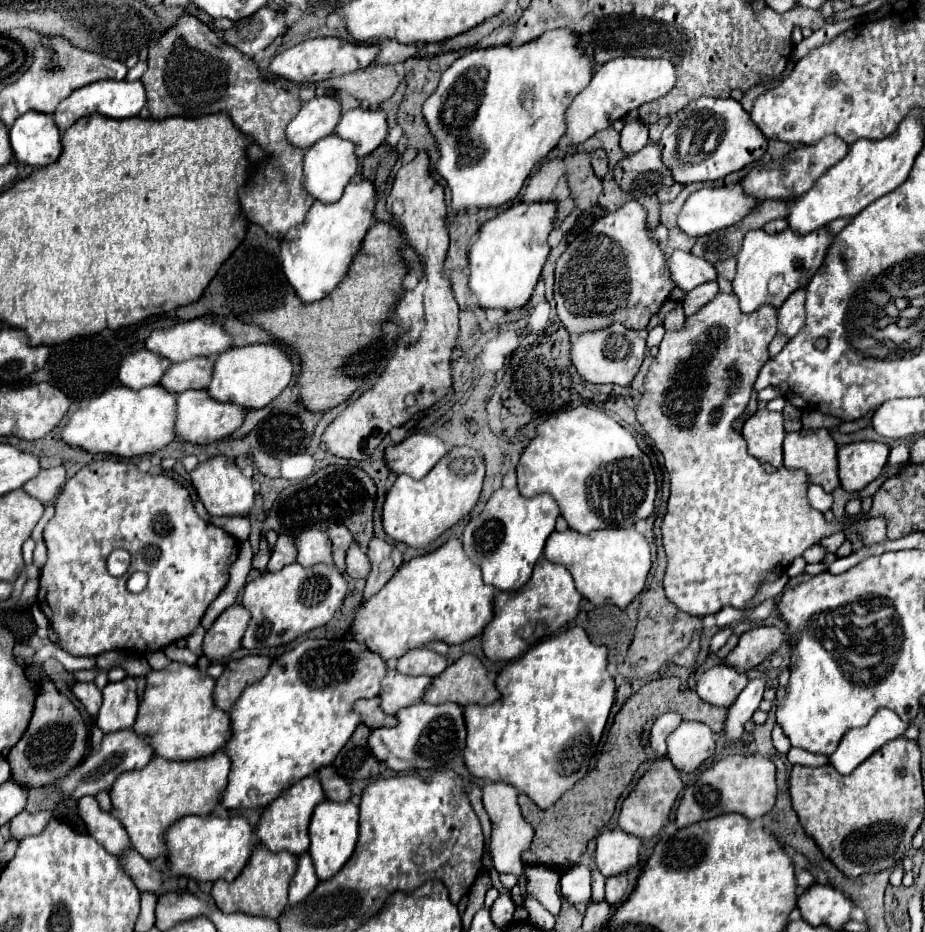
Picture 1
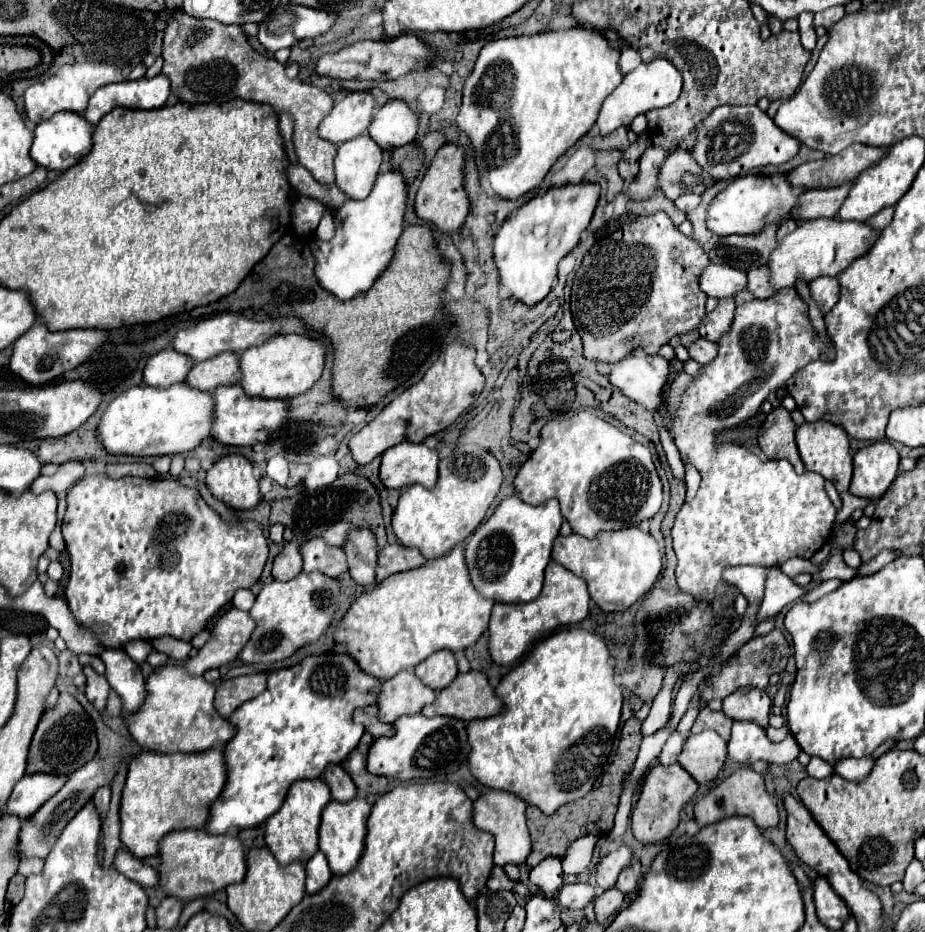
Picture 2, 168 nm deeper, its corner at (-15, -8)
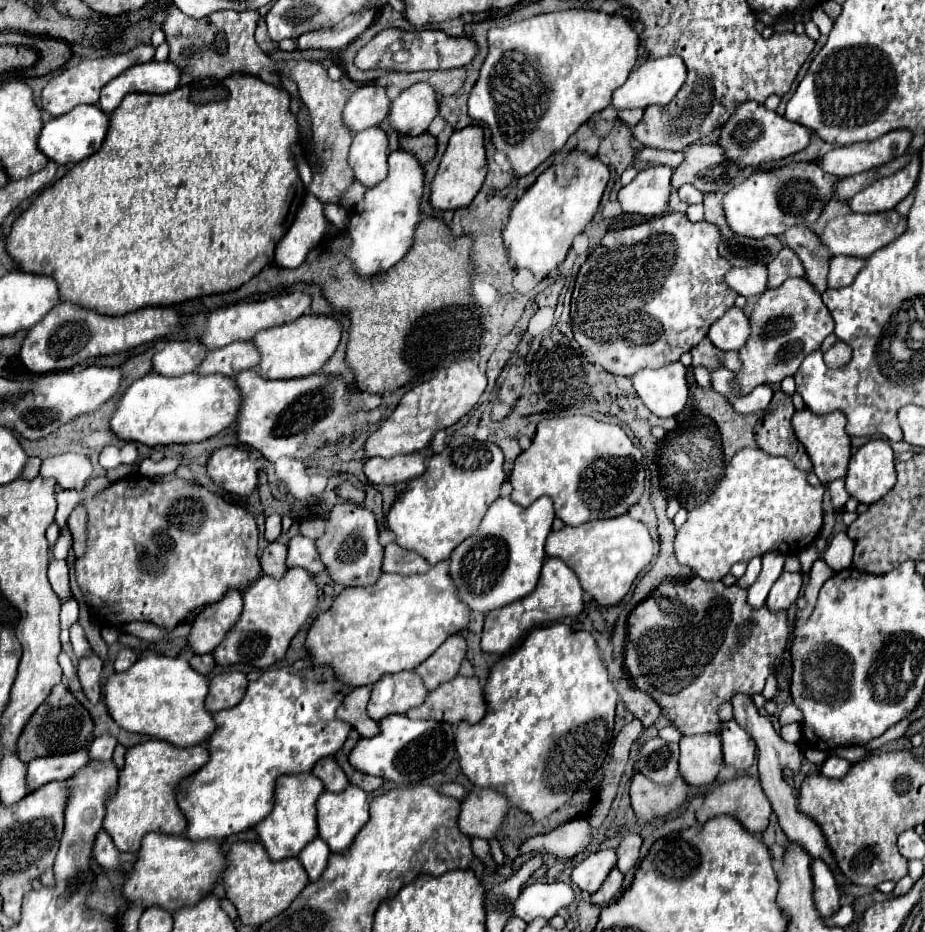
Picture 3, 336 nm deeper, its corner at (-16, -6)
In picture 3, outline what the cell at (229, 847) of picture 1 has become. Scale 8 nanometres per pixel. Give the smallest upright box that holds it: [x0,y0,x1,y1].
[122,832,226,912]

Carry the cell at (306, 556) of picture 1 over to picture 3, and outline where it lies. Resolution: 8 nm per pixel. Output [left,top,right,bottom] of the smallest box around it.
[286,536,324,574]

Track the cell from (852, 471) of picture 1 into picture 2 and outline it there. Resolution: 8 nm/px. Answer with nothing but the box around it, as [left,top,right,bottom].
[849,442,899,498]

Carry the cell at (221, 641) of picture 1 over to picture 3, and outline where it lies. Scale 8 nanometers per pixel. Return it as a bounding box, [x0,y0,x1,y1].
[188,590,242,654]

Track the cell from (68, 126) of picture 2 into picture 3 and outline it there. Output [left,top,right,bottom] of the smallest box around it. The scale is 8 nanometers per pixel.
[38,104,110,164]

